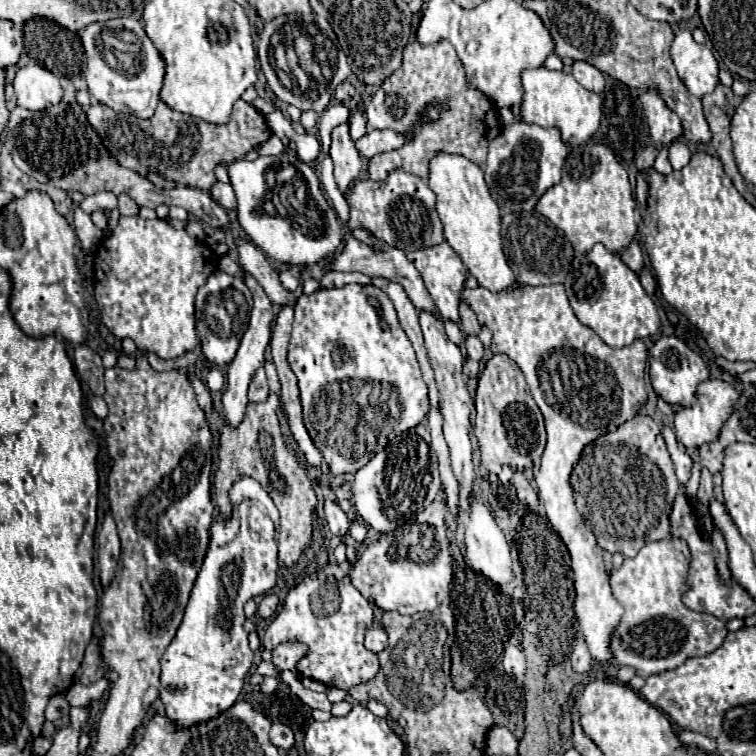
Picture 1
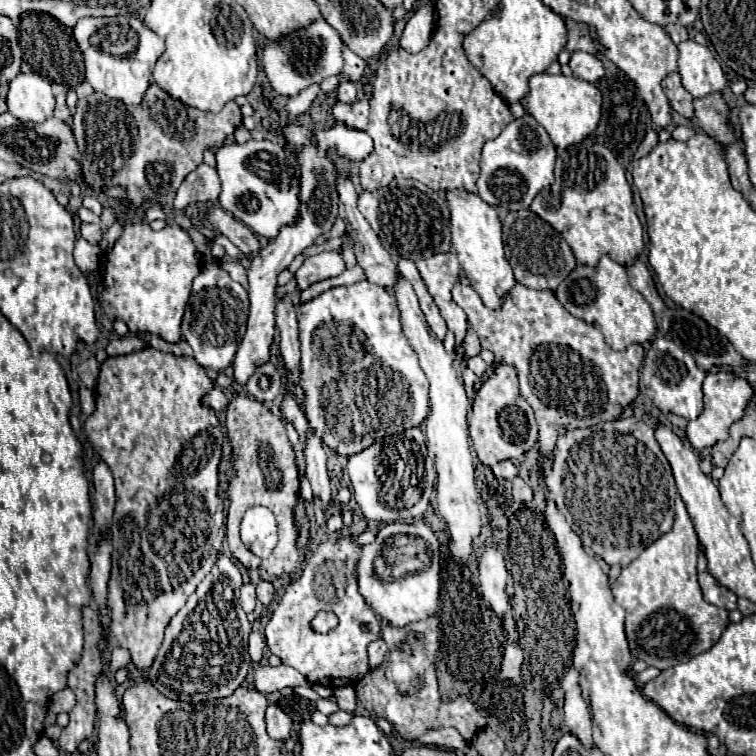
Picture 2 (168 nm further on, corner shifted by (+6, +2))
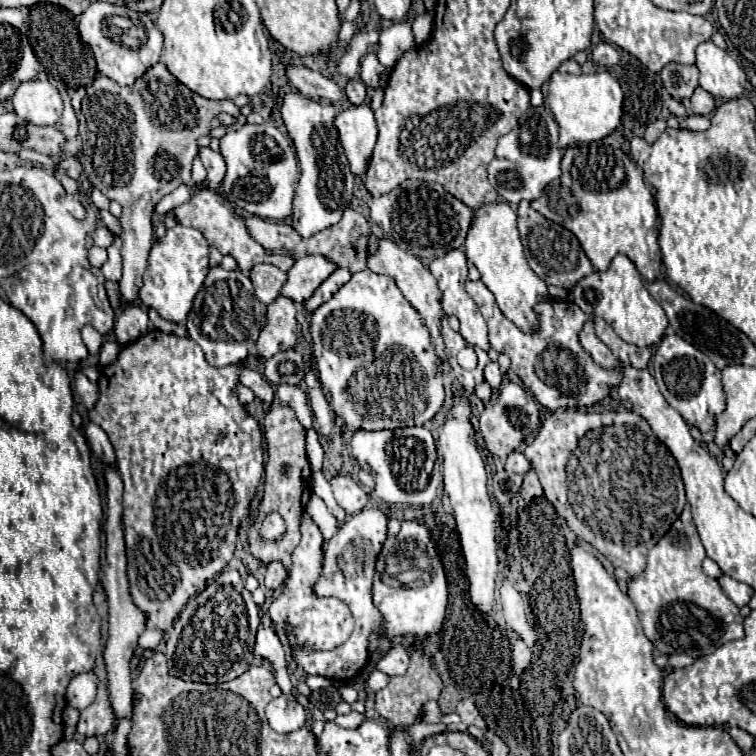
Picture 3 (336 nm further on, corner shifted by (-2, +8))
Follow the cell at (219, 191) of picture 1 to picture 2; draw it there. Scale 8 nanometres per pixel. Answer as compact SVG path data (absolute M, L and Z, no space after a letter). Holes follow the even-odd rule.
M199 164L189 176L183 180L181 188L175 196L175 208L183 210L193 202L217 202L221 192L221 182L217 176L217 170L207 164Z

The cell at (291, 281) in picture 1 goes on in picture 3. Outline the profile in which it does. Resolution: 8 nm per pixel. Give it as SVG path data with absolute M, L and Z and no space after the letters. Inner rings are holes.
M209 188L197 190L197 192L191 196L191 200L185 202L183 206L177 206L177 208L173 210L173 214L175 214L177 222L201 230L203 236L207 238L207 242L209 242L211 246L215 246L221 254L231 254L231 256L237 260L237 264L239 264L239 268L241 268L243 272L249 272L251 266L253 266L253 264L259 264L259 262L269 262L269 264L281 268L283 272L287 272L287 270L293 266L293 262L295 262L293 258L287 258L287 256L267 256L265 250L263 250L263 246L257 244L257 242L247 234L247 228L245 228L245 224L243 224L243 218L239 218L239 216L235 214L235 208L231 206L231 202L229 202L227 198L223 198L217 190L209 190Z

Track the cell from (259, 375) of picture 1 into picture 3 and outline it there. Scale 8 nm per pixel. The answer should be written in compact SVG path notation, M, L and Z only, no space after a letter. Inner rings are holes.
M285 350L275 354L265 362L263 376L271 386L279 384L291 384L297 386L301 384L301 378L305 376L305 360L297 350Z

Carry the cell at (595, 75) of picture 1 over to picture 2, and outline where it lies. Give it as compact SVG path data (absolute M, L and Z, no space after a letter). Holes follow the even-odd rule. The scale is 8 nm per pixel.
M573 52L569 66L575 78L581 78L587 82L597 82L605 74L605 68L599 56L589 54L589 52Z

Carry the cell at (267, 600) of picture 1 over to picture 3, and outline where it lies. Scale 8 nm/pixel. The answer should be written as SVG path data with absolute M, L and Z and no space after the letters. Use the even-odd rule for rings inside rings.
M271 562L267 566L267 574L265 574L265 586L267 586L267 590L281 588L285 584L285 580L287 580L287 572L281 566L281 562Z

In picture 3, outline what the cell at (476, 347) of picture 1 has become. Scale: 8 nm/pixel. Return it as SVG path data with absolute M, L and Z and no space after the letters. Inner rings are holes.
M489 362L485 366L485 380L491 384L491 388L499 388L503 376L501 376L501 370L499 370L499 364L497 362Z

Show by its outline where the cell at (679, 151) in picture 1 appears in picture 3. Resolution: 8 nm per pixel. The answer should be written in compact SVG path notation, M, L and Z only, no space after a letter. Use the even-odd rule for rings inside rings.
M691 114L683 120L679 120L679 126L685 128L685 130L693 130L693 132L703 132L709 128L709 118L707 116L697 116L697 114Z

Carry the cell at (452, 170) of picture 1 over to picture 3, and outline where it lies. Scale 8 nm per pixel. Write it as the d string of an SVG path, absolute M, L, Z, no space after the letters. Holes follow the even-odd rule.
M507 202L481 204L473 212L473 222L463 244L467 260L475 264L481 274L481 282L493 292L501 312L517 324L521 330L531 332L537 324L537 314L533 314L533 304L547 298L547 284L535 276L535 272L525 262L523 246L517 232L517 214Z

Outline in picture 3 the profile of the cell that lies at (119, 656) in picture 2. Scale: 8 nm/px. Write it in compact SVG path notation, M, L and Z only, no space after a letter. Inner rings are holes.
M145 630L145 632L139 636L139 648L141 648L141 650L145 650L145 648L155 650L161 640L163 640L163 632L159 632L159 630Z

